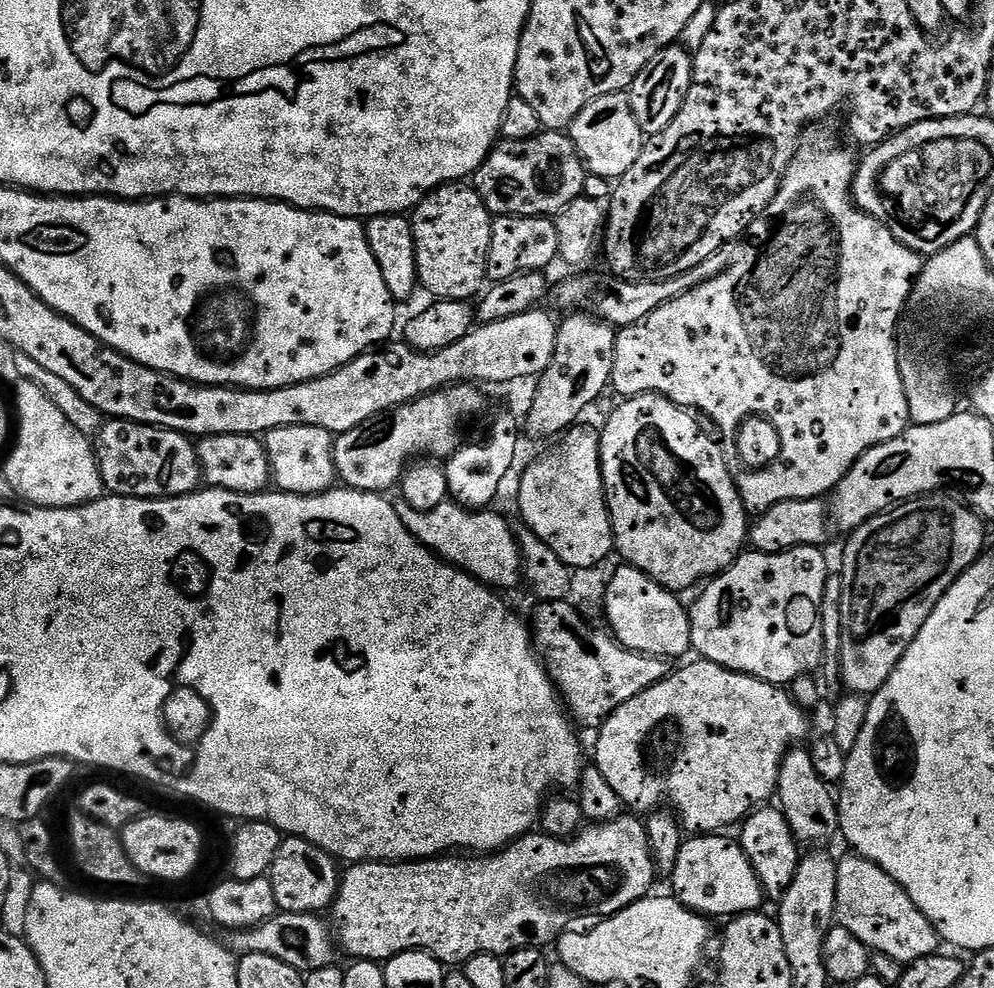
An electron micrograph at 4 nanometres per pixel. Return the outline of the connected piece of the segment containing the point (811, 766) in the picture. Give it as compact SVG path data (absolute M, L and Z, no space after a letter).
M792 748L792 749L789 749L789 751L784 755L783 761L781 762L780 768L779 768L779 776L776 782L775 795L776 795L777 805L780 811L782 812L783 816L786 818L787 824L790 826L791 832L793 833L793 835L795 835L797 841L799 843L802 843L803 845L804 843L806 843L806 844L812 844L808 846L814 846L814 845L817 845L817 844L814 844L816 842L824 842L830 839L832 836L835 837L837 835L837 832L839 831L839 807L838 807L835 795L833 794L833 791L831 794L827 784L824 782L823 778L820 776L811 756L802 749L803 748Z

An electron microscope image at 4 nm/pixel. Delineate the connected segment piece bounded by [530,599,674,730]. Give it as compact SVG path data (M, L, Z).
M565 599L536 604L532 620L530 616L532 642L569 717L581 729L598 730L608 721L610 714L618 710L618 706L671 676L674 664L671 659L638 654L622 646L611 631L603 627L591 628L580 617L579 610L575 608L577 605L570 603Z

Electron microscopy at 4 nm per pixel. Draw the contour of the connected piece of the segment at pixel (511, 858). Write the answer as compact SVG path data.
M621 814L615 820L589 823L587 826L581 827L575 836L566 840L556 840L552 836L543 834L520 836L513 844L501 848L495 854L476 854L471 858L465 858L460 854L445 854L434 856L430 860L365 862L345 867L345 869L343 869L340 877L340 887L336 890L336 899L330 909L330 915L336 919L337 929L335 928L335 931L338 933L339 947L343 951L345 948L356 960L387 962L400 952L419 950L429 952L445 966L463 965L465 960L468 960L471 956L476 956L479 952L491 952L493 956L503 957L505 954L519 948L551 945L560 939L561 932L569 931L571 924L568 923L571 920L584 920L587 916L596 916L592 918L613 916L615 912L620 912L623 908L629 908L635 900L643 900L645 896L649 895L653 891L652 880L654 881L654 865L652 863L652 851L648 848L648 833L645 832L643 823L632 814Z

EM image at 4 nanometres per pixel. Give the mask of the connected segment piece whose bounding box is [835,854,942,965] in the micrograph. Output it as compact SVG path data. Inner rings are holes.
M855 854L840 856L836 865L838 884L836 886L835 919L839 927L850 930L858 942L862 942L872 952L881 952L898 963L905 965L918 958L937 955L942 941L934 926L910 902L910 894L902 890L886 870L882 870L874 862Z

